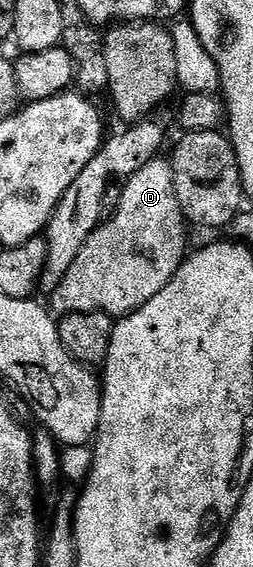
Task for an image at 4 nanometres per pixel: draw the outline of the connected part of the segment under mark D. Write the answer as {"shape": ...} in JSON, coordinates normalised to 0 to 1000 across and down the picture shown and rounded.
{"shape":[[[640,275],[601,280],[518,314],[494,316],[486,346],[455,377],[423,383],[372,404],[364,416],[348,416],[348,430],[316,437],[316,451],[300,451],[285,473],[269,473],[269,487],[253,487],[253,494],[237,494],[209,519],[194,520],[190,533],[217,556],[395,550],[462,564],[585,536],[585,529],[601,529],[617,515],[632,515],[664,503],[688,481],[735,460],[743,399],[719,383],[719,369],[696,346],[684,291],[648,280]]]}

